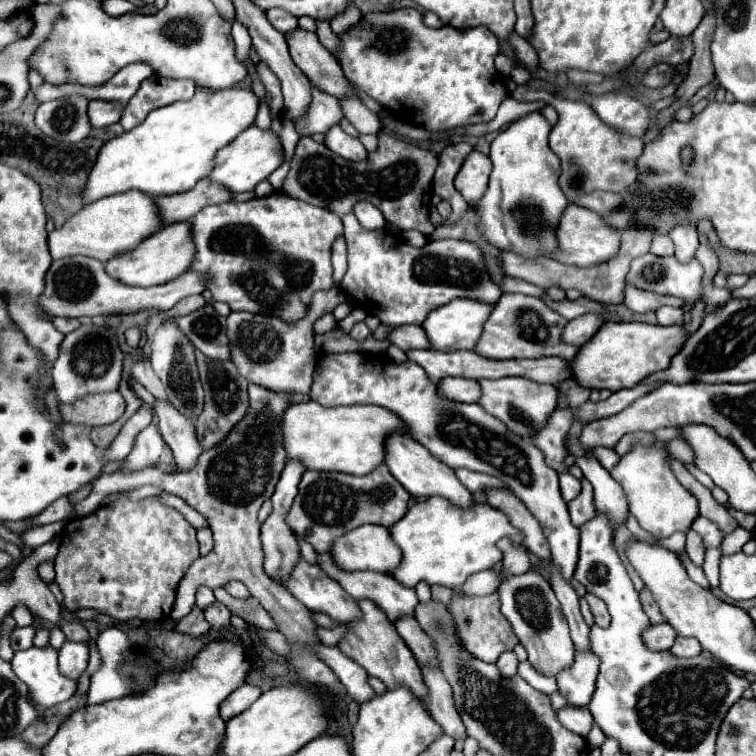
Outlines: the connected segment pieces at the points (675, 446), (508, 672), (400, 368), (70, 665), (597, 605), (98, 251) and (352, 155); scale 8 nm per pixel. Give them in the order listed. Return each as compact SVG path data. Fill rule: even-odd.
M676 438L667 444L667 450L683 463L693 463L694 453L690 446L682 439Z
M503 652L497 660L497 668L501 672L501 676L507 676L507 678L513 678L517 674L517 658L515 658L515 652Z
M361 352L325 356L327 358L321 360L321 370L313 374L311 398L315 402L323 406L383 406L401 416L409 434L447 466L485 472L499 478L539 520L551 546L551 560L561 566L565 580L573 578L579 560L579 530L569 520L567 502L559 492L557 472L545 464L539 448L527 444L527 440L517 434L509 436L505 424L489 416L481 406L439 398L435 384L425 376L425 370L413 362L395 364L389 358L383 360L385 356Z
M65 640L59 650L59 672L71 680L79 680L79 676L87 670L89 650L85 642Z
M587 594L585 598L587 598L587 602L589 602L589 606L591 606L591 612L593 612L593 616L595 616L595 624L601 626L601 628L607 628L609 622L611 622L611 616L609 616L609 610L607 610L605 602L599 600L599 598L593 596L593 594Z
M141 192L113 194L85 206L83 210L67 218L61 228L49 232L49 252L53 258L87 256L99 262L107 262L113 256L135 248L145 236L151 236L157 230L159 218L153 204L153 196L141 196Z
M333 126L325 132L325 146L337 152L341 158L349 160L365 160L367 150L359 142L359 138L353 138L341 130L341 126Z

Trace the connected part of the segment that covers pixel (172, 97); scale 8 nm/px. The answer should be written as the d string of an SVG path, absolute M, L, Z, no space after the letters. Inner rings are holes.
M153 74L149 80L145 80L145 84L141 84L137 94L125 106L121 126L125 130L131 130L137 124L141 124L151 110L179 100L189 100L193 98L193 94L195 84L191 80L169 80Z

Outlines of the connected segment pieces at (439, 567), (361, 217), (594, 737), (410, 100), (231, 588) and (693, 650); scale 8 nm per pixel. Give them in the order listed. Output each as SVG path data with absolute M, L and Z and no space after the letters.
M431 496L413 504L389 532L403 552L403 558L391 576L409 588L415 588L419 582L427 582L429 586L441 584L453 590L461 588L467 576L487 570L503 558L497 548L501 538L511 538L515 544L521 544L521 536L513 532L509 520L489 504L473 504L469 510L463 510L441 496Z
M357 204L357 208L353 208L353 214L365 230L381 230L387 226L381 210L373 208L373 204Z
M594 724L586 740L590 748L600 747L605 741L605 735L598 725Z
M401 8L391 12L373 12L361 18L353 32L341 36L339 64L349 82L357 84L381 106L389 108L399 118L409 118L413 112L413 124L427 128L429 132L443 132L457 126L489 122L499 104L507 98L507 88L495 70L495 56L499 52L497 38L489 28L477 26L469 30L455 30L451 26L427 28L421 14L413 8Z
M229 582L229 584L225 584L225 590L235 598L249 598L251 596L249 590L245 588L245 584L241 584L241 582Z
M677 636L671 652L677 658L695 658L701 652L701 644L695 638L685 638L685 636Z

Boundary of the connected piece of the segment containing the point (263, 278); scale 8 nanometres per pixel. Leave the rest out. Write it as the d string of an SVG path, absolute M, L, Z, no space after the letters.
M273 192L265 198L253 198L247 202L207 206L191 218L191 236L197 252L189 270L207 276L207 290L213 294L213 300L227 302L231 310L269 314L287 324L297 324L305 318L311 296L319 290L333 288L331 246L339 234L343 234L339 216L313 208L303 200L285 196L283 192Z

